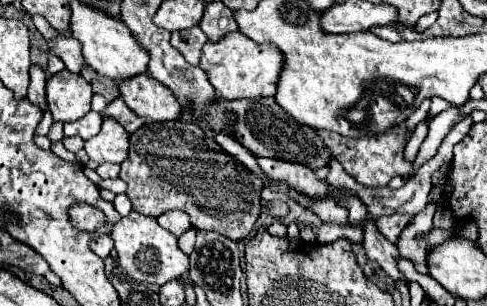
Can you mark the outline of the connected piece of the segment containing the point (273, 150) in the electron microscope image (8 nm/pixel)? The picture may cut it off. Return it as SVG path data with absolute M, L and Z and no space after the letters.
M265 97L265 99L239 99L239 101L219 101L209 107L209 117L207 125L211 129L221 129L225 127L225 117L223 111L235 111L237 121L235 121L235 135L239 135L239 141L251 149L251 153L257 153L257 157L277 157L283 161L295 161L303 165L327 165L331 151L323 145L321 137L317 135L315 129L307 125L299 125L287 111L283 111L277 103L275 97Z

